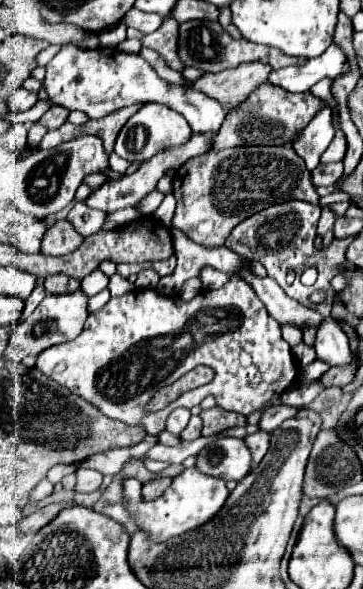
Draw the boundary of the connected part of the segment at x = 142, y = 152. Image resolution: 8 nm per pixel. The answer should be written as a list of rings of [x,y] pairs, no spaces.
[[[145,103],[121,129],[117,143],[115,143],[115,153],[127,161],[147,161],[155,153],[161,153],[171,147],[181,147],[191,139],[191,127],[185,121],[185,117],[161,103]]]

